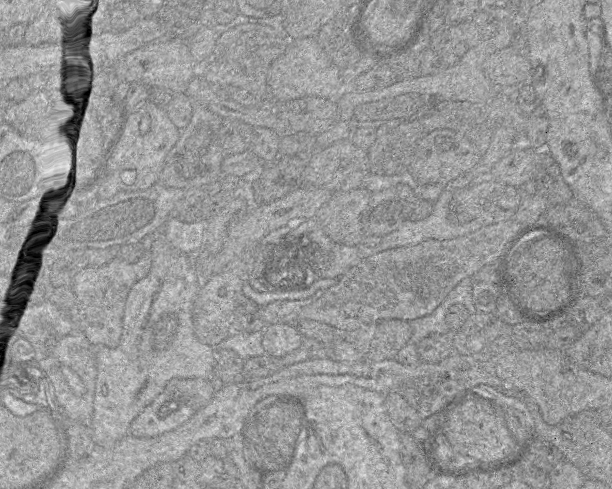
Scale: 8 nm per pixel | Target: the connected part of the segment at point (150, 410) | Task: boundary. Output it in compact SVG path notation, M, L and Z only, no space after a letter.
M165 391L156 396L132 421L128 434L136 438L156 437L175 430L196 412L185 404L178 404L176 410L165 416L170 401L172 398Z

